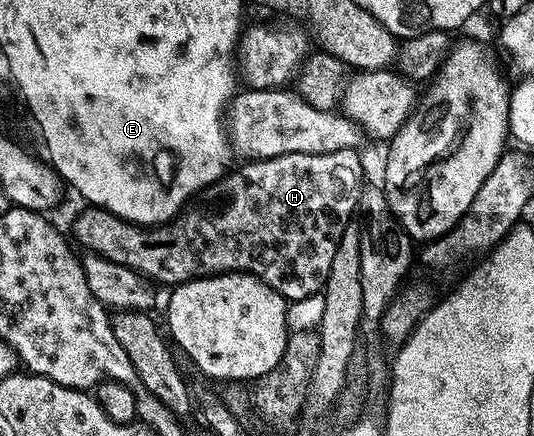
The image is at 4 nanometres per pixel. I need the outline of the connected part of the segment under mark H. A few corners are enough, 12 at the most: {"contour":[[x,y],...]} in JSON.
{"contour":[[357,149],[245,163],[175,220],[88,206],[77,245],[175,286],[323,289]]}

